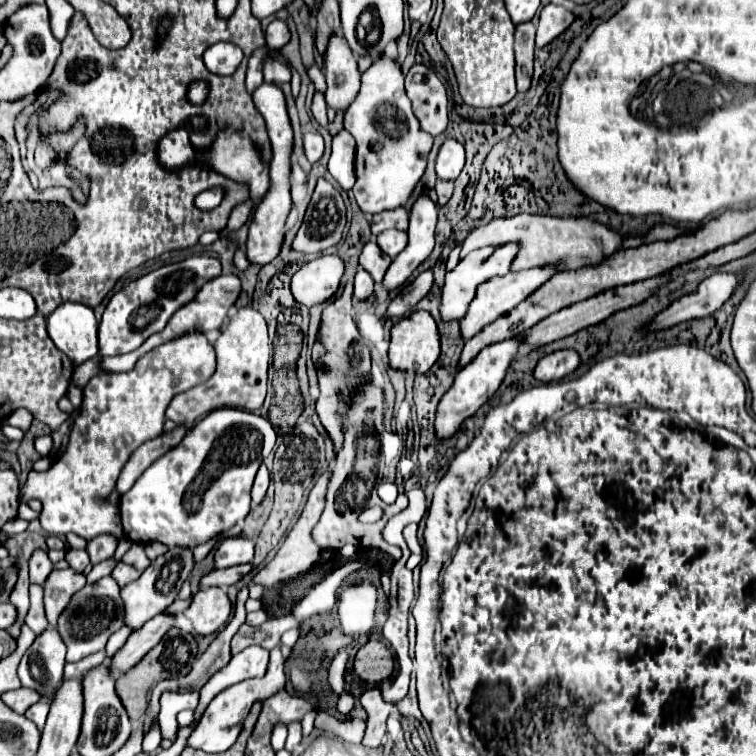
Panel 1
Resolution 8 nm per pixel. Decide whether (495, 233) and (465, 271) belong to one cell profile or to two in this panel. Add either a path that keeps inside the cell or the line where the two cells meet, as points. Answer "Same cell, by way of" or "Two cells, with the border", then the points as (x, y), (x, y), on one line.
Two cells, with the border (461, 257), (467, 256), (475, 249), (488, 247), (490, 244), (498, 245), (519, 241), (521, 245)

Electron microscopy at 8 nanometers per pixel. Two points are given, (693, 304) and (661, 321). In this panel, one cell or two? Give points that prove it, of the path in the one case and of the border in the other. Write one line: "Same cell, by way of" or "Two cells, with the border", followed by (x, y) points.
Same cell, by way of (678, 316)

